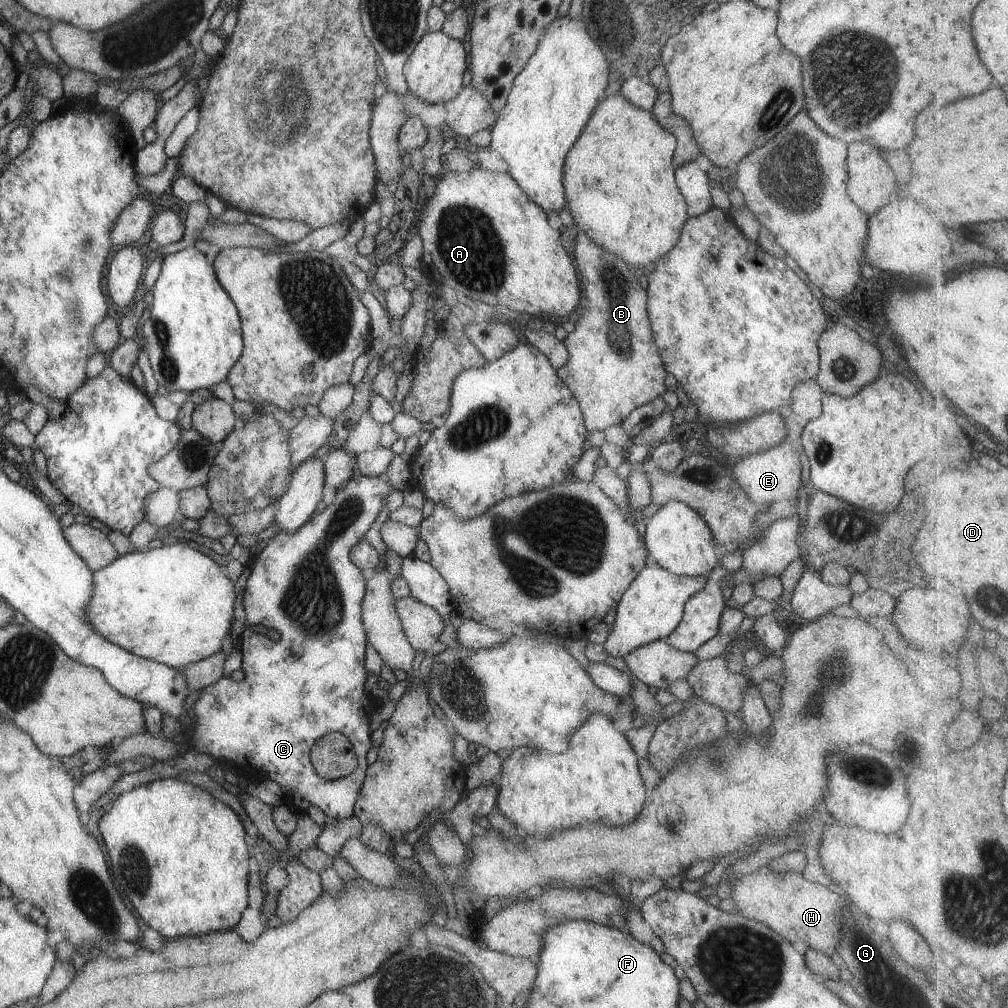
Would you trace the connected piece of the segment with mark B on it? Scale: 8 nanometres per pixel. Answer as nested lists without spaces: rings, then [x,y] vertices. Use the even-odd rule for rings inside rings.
[[[582,231],[576,240],[574,258],[582,276],[586,311],[576,320],[575,330],[570,332],[563,342],[568,350],[569,360],[556,372],[578,400],[587,432],[604,431],[610,426],[621,424],[634,408],[647,404],[656,396],[663,396],[667,390],[667,373],[654,340],[652,324],[648,317],[647,290],[640,284],[638,271],[620,256],[598,246]]]

